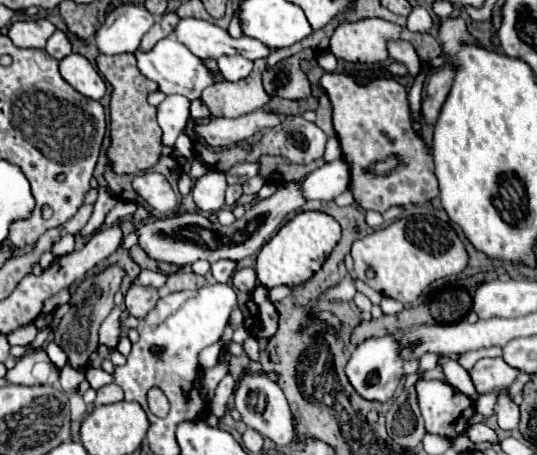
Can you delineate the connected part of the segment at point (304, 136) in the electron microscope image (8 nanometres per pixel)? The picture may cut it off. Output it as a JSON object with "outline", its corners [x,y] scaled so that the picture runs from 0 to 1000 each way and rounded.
{"outline":[[[531,257],[523,275],[493,284],[486,310],[475,319],[475,341],[527,341],[542,358],[572,363],[601,345],[609,297],[564,257]]]}

